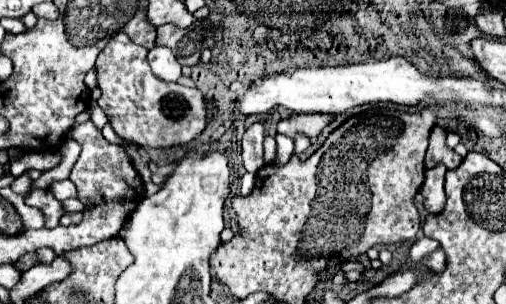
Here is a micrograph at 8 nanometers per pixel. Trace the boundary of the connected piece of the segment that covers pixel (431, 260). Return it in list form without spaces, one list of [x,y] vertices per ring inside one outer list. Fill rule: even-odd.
[[[436,249],[428,259],[424,259],[424,263],[428,263],[432,271],[442,271],[444,269],[444,263],[446,263],[444,251],[442,249]]]

